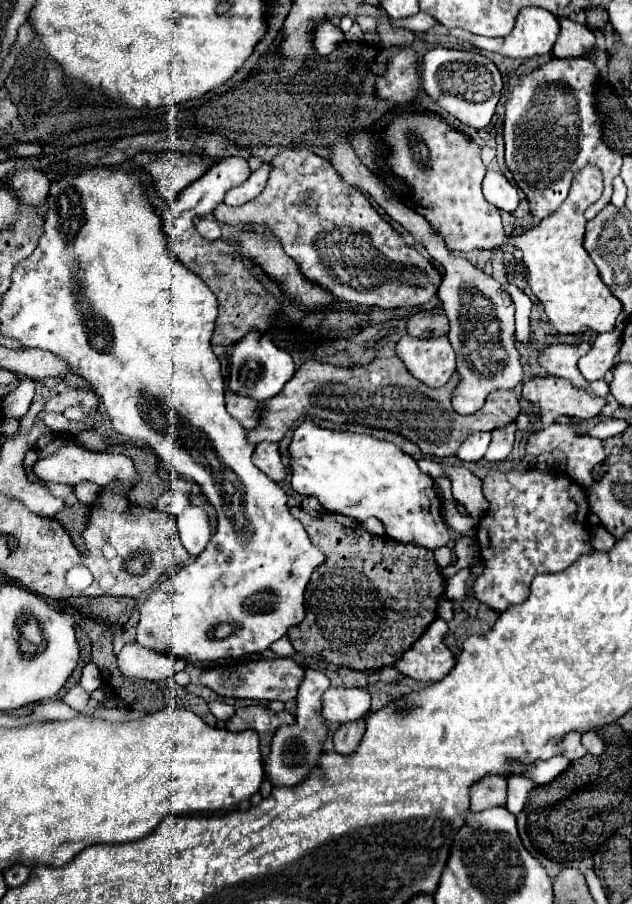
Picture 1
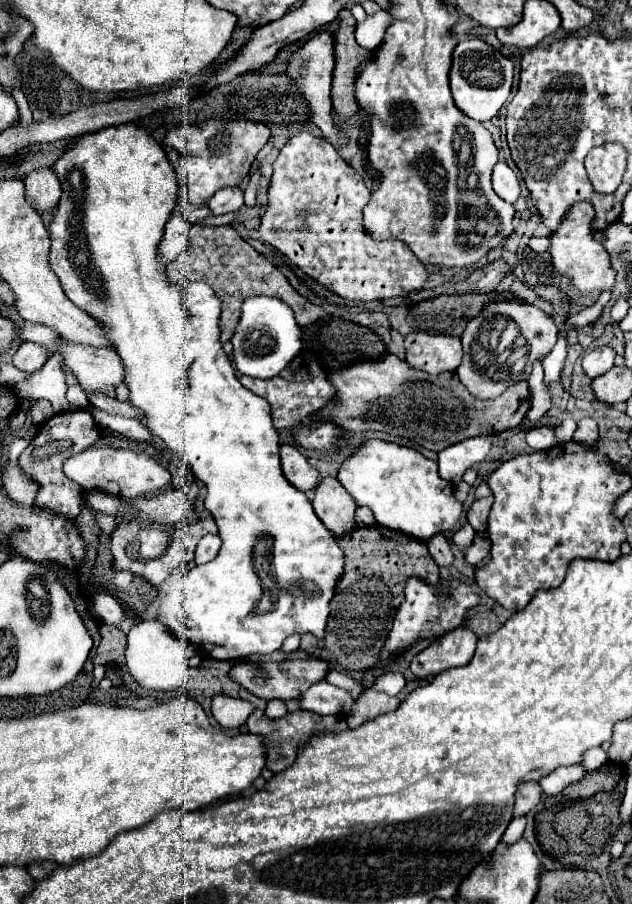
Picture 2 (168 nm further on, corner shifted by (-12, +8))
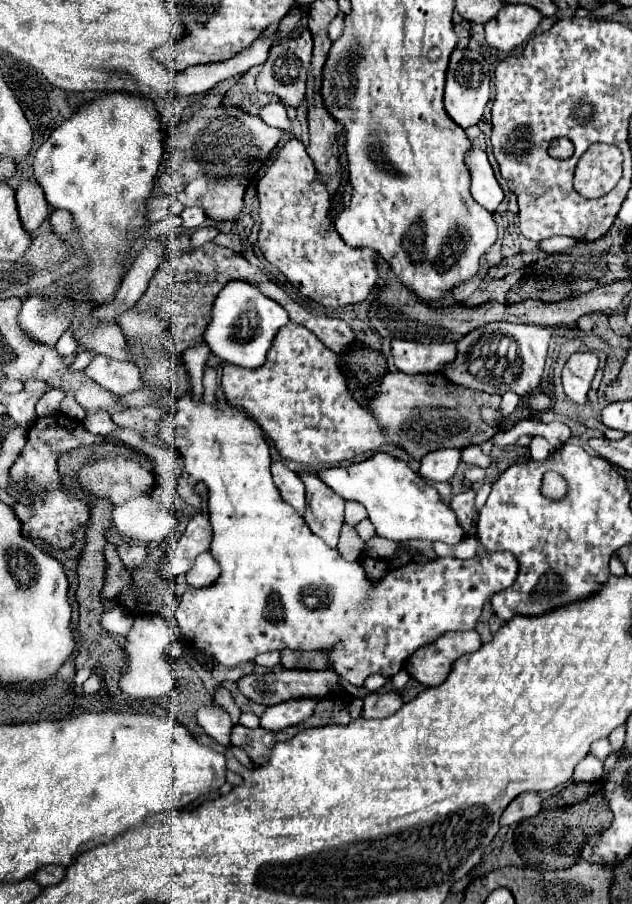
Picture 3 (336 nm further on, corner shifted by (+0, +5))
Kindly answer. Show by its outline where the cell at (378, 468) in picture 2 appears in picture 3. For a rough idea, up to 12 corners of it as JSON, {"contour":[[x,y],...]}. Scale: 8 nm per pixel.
{"contour":[[389,454],[319,470],[377,536],[465,538],[455,512]]}

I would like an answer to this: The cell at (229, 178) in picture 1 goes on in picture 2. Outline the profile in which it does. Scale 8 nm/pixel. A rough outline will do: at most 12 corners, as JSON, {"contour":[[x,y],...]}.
{"contour":[[187,211],[173,213],[165,225],[159,257],[177,259],[187,247]]}

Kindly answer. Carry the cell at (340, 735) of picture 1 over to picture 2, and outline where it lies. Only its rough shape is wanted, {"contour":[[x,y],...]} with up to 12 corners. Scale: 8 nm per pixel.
{"contour":[[363,691],[347,715],[347,727],[397,709],[401,697]]}

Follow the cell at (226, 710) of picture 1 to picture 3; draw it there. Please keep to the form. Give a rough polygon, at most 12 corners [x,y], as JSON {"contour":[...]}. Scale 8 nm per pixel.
{"contour":[[217,706],[197,710],[199,726],[219,744],[229,746],[231,720]]}

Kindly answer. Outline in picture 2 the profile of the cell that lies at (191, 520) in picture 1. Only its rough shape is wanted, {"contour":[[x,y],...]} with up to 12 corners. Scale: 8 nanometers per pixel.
{"contour":[[203,535],[195,549],[195,563],[203,565],[217,557],[219,535]]}

